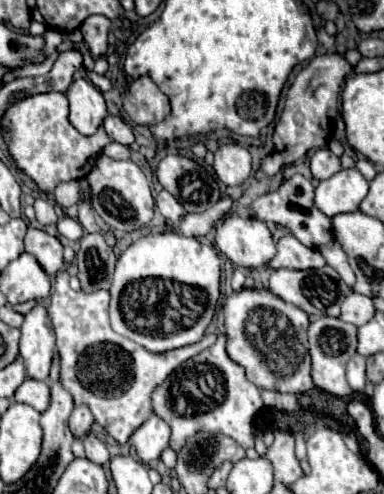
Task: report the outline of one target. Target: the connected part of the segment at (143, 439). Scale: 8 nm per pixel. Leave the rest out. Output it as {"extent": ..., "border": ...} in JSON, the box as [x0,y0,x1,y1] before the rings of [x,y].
{"extent":[129,414,169,462],"border":[[[153,414],[149,420],[143,422],[141,428],[137,428],[137,432],[131,436],[129,442],[135,446],[137,456],[143,462],[157,460],[169,444],[169,424],[161,422],[161,418]]]}

